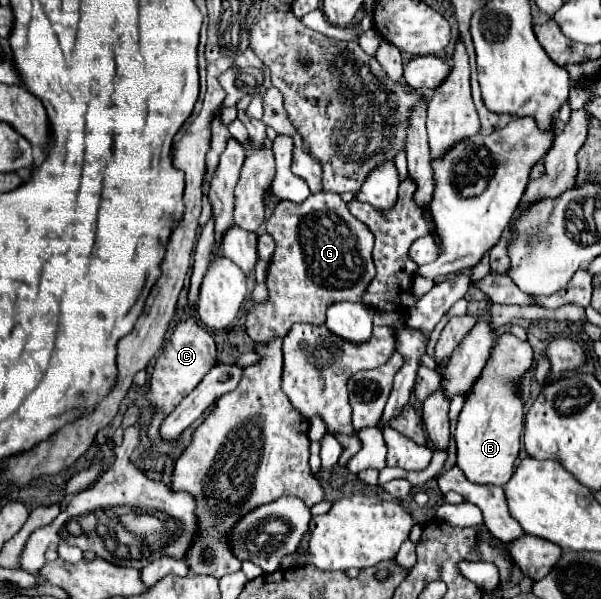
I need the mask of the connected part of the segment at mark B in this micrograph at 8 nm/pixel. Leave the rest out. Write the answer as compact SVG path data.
M502 333L490 349L490 359L482 371L482 377L478 377L468 391L456 423L454 439L458 447L458 467L464 471L468 481L482 485L504 485L512 477L524 427L524 399L520 385L522 377L532 367L532 345L512 333Z

